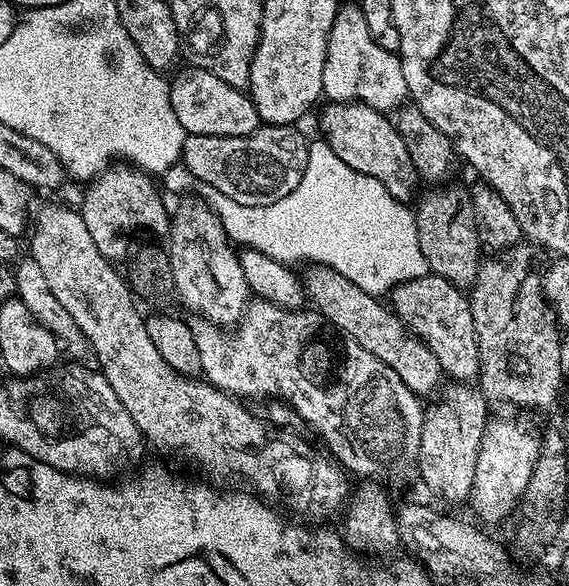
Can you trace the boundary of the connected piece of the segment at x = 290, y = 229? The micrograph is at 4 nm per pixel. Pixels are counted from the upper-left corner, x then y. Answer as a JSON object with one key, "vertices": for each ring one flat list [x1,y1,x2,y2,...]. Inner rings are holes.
{"vertices":[[323,139,313,140,309,144,308,162,301,182,290,195,276,203,246,207,211,188,206,194,206,203,218,215,229,241,240,247,262,251,262,255,270,255,270,259,275,261,293,263,304,260,304,263,326,265,338,271,338,275,346,275,350,283,358,283,362,291,377,295,387,294,403,281,429,276,430,270,422,255,422,247,418,247,415,212,405,202,390,195,390,191,382,187,378,179,346,167,346,163,334,155,332,148]]}

